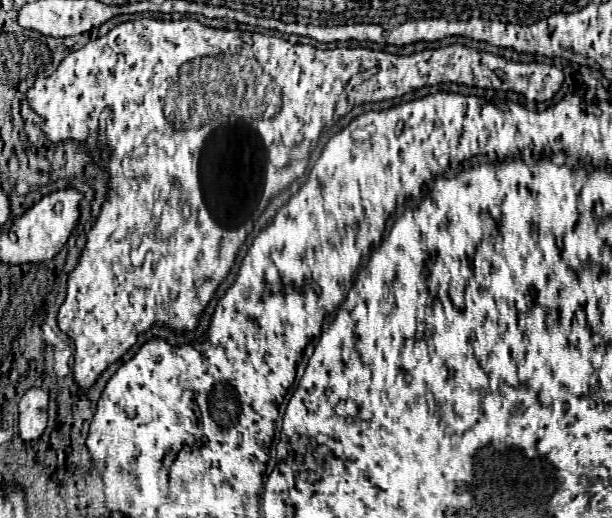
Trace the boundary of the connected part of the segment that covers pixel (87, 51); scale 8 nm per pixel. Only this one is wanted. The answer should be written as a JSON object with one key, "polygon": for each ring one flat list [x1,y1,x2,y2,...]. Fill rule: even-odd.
{"polygon":[[140,18,114,26,108,34,70,52,48,78,38,78,32,88,28,88,26,100,44,120,42,132,52,144,64,140,74,140,78,144,88,142,92,126,98,126,100,112,110,108,106,134,108,156,112,158,102,166,108,172,108,198,102,204,94,226,86,234,86,246,78,264,68,274,66,300,58,310,58,328,76,344,72,372,78,388,88,392,98,376,112,362,124,356,136,344,136,338,152,326,164,326,174,334,182,334,200,324,202,312,216,288,226,280,240,246,252,232,254,220,260,218,274,196,304,174,308,154,316,146,322,130,336,122,334,110,346,86,350,86,348,106,354,108,364,102,400,98,412,90,442,82,458,82,504,92,512,90,532,102,546,102,562,88,564,74,550,64,506,62,496,54,478,52,462,44,422,50,412,56,394,56,366,48,318,50,310,44,290,44,284,38,264,36,260,32,214,30,188,18,176,22],[222,52,236,52,236,118,204,120,200,126,194,126,194,120,180,120,180,126,162,126,160,120,166,120,164,98,170,84,176,82,180,66,194,58,218,56],[352,78,356,78,356,82,350,86],[274,142,286,142,286,146,290,142,292,146,306,144,306,156,282,170,270,170,268,148]]}

